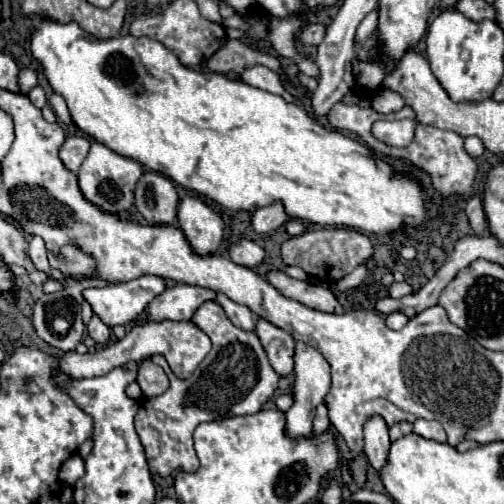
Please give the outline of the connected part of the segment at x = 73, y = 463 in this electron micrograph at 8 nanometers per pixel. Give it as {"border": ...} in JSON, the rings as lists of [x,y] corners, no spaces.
{"border":[[[74,454],[74,456],[70,456],[68,460],[64,460],[62,462],[62,466],[60,466],[60,470],[58,470],[58,478],[62,480],[62,482],[66,482],[66,484],[74,484],[76,482],[76,478],[80,478],[84,474],[84,460],[78,456],[78,454]]]}

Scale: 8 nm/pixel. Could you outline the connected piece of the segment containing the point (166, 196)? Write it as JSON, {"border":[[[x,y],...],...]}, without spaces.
{"border":[[[146,172],[134,192],[134,206],[148,224],[176,224],[178,192],[170,178]]]}

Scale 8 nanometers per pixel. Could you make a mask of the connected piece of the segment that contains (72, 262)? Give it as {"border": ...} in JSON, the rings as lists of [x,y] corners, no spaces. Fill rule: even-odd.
{"border":[[[76,244],[66,246],[66,262],[56,262],[52,252],[48,252],[48,262],[64,276],[88,276],[96,272],[96,260],[90,254],[82,252]]]}

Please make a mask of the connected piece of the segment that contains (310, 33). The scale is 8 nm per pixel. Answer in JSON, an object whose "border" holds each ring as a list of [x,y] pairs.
{"border":[[[308,24],[300,30],[298,34],[298,40],[304,44],[304,46],[318,46],[322,42],[326,34],[326,28],[322,24]]]}

